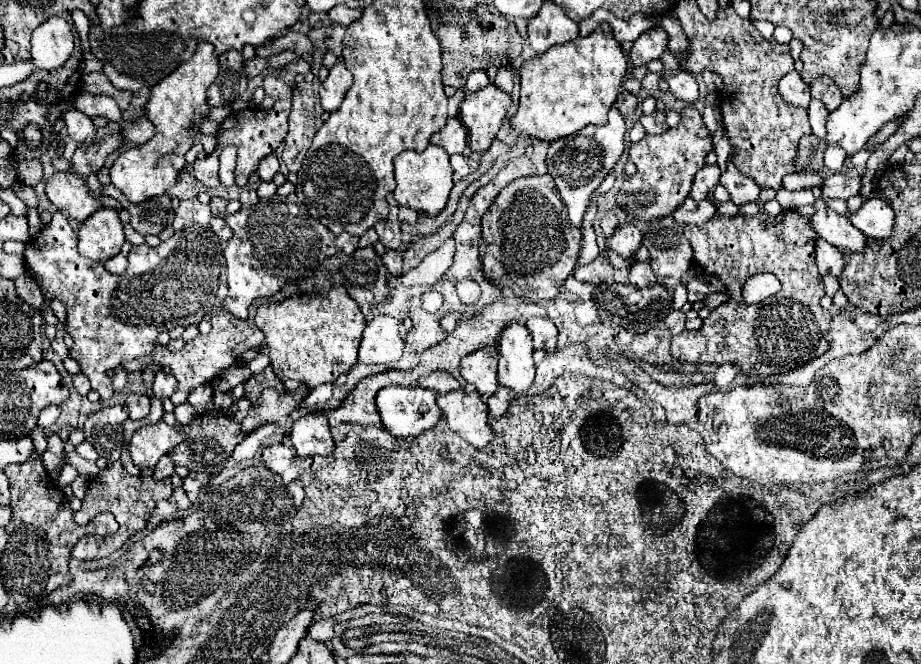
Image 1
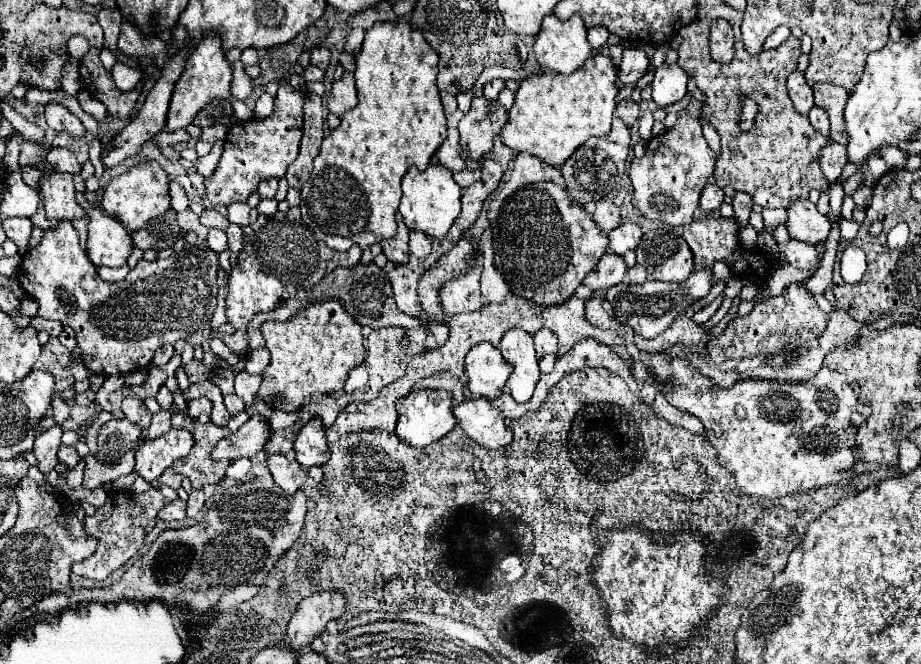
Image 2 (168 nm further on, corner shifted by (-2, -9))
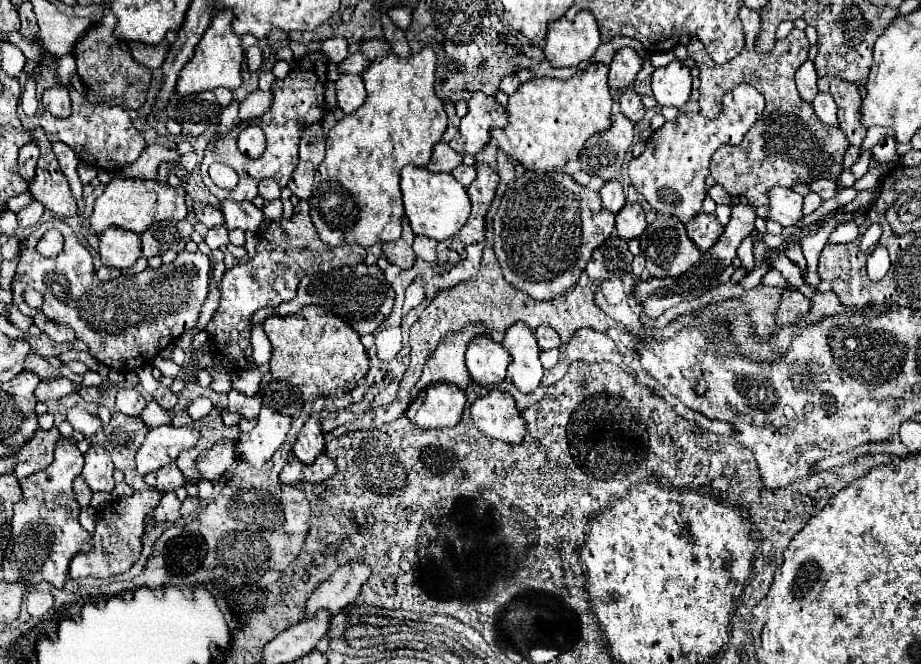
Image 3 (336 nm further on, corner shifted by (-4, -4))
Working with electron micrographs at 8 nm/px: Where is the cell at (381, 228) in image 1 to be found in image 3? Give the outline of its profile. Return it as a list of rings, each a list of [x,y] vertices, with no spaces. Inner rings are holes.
[[[404,216],[404,220],[402,220],[402,238],[396,240],[396,242],[384,242],[382,244],[382,252],[388,258],[388,262],[396,264],[402,270],[412,268],[412,264],[416,260],[416,254],[412,252],[412,240],[414,240],[414,232],[410,228],[408,218]]]

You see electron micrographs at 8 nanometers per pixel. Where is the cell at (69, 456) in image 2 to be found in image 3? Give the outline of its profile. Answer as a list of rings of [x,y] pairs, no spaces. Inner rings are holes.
[[[60,436],[54,448],[54,462],[46,470],[20,480],[24,496],[14,504],[12,538],[2,558],[2,572],[6,582],[36,586],[40,582],[52,580],[56,588],[62,588],[68,580],[70,560],[94,546],[92,534],[86,532],[78,522],[80,506],[72,492],[72,480],[81,474],[83,466],[84,456],[77,443]]]

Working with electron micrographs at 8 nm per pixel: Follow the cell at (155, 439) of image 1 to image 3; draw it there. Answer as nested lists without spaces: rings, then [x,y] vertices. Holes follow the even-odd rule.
[[[158,426],[152,428],[136,452],[136,470],[138,474],[154,472],[166,464],[172,464],[180,452],[196,446],[200,430],[196,428],[176,428],[176,426]]]

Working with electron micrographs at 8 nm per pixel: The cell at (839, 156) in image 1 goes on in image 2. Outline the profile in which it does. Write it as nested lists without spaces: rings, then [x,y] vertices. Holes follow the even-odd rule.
[[[812,107],[810,113],[808,113],[808,117],[810,117],[812,127],[814,127],[818,133],[822,133],[822,135],[828,135],[828,133],[830,133],[830,121],[828,121],[828,113],[826,113],[824,109]]]

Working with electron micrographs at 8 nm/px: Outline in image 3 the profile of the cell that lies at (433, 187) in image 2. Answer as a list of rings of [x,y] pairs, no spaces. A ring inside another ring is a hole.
[[[410,164],[402,168],[400,176],[402,176],[400,188],[404,198],[404,210],[414,234],[422,234],[434,240],[448,240],[464,226],[470,212],[470,200],[464,186],[456,182],[452,174],[448,172],[436,174],[426,168],[418,168]]]

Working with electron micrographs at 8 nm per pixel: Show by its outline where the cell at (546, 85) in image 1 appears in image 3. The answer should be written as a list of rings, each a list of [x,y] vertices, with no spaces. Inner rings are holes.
[[[592,62],[584,70],[578,70],[570,80],[532,78],[522,82],[506,106],[508,126],[494,128],[492,136],[498,146],[512,160],[524,164],[526,170],[560,170],[568,160],[578,156],[588,136],[610,128],[610,108],[608,66]]]

